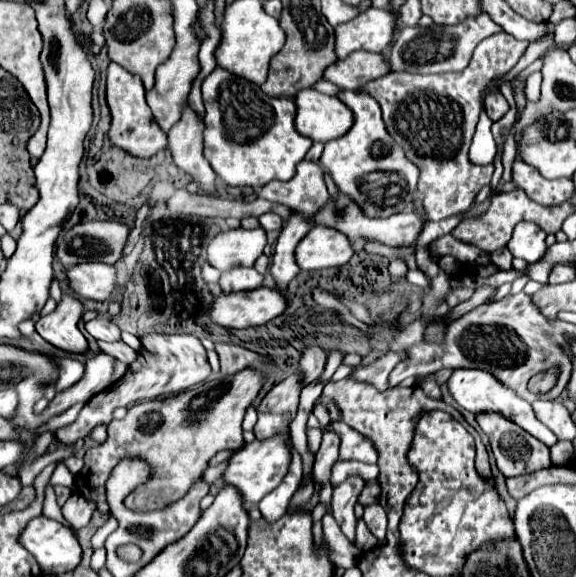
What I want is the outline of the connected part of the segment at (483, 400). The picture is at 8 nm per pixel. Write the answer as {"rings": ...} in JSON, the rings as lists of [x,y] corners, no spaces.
{"rings":[[[457,368],[457,370],[453,370],[447,386],[449,386],[451,396],[455,398],[455,402],[461,408],[465,408],[465,410],[469,410],[473,414],[475,412],[489,412],[489,410],[501,412],[501,414],[509,416],[513,422],[517,422],[523,430],[531,432],[543,444],[553,446],[557,442],[557,436],[545,424],[541,424],[535,418],[535,412],[533,412],[531,404],[525,402],[525,400],[521,400],[521,398],[517,398],[509,388],[505,388],[499,380],[495,380],[495,376],[489,376],[489,372],[483,372],[483,370],[477,370],[477,368]]]}

